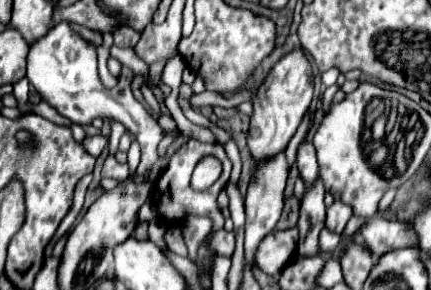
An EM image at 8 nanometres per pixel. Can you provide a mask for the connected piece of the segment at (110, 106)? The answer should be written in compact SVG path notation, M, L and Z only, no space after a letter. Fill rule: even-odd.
M60 21L42 41L36 41L30 45L28 53L28 81L34 85L34 89L40 93L42 101L52 105L62 117L70 119L78 125L88 125L92 119L102 117L110 121L122 123L140 143L142 147L142 161L138 165L138 175L146 179L146 171L152 167L154 161L158 161L156 147L166 137L166 131L158 125L158 119L150 115L150 111L134 99L130 84L134 77L133 72L122 67L118 78L118 85L112 89L106 89L98 75L98 63L96 63L96 47L82 39L68 21Z

